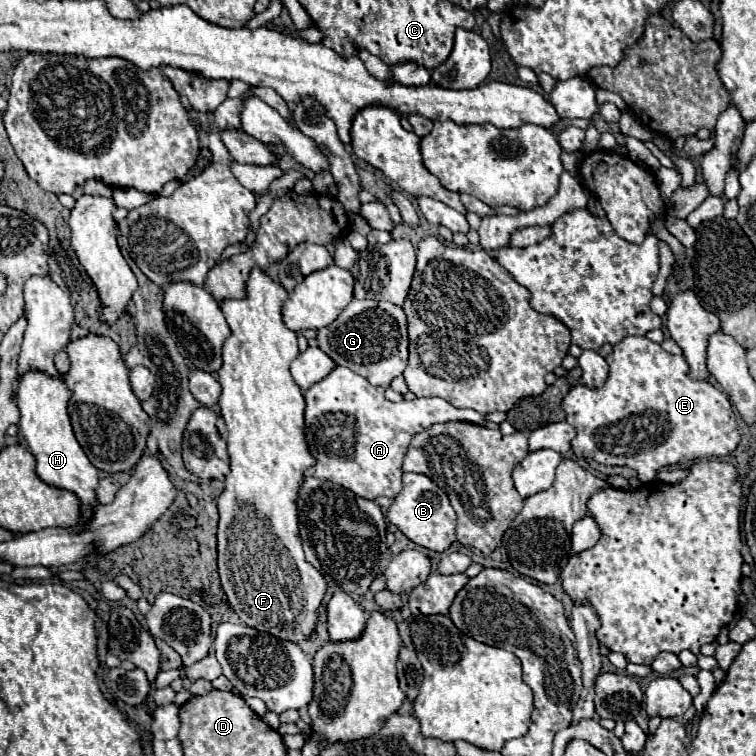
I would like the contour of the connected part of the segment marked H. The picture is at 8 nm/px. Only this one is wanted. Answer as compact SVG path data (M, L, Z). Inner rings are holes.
M29 371L21 377L17 389L17 407L21 413L19 419L19 433L23 435L29 451L37 459L37 475L43 483L65 489L77 495L79 499L79 521L77 525L87 525L93 519L93 511L97 505L97 485L99 485L99 471L89 463L87 455L81 451L77 443L69 415L67 415L67 401L71 391L65 387L61 379L49 379L49 375L37 375L37 371Z

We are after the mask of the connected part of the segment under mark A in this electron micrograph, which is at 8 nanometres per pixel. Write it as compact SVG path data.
M339 365L325 379L307 389L303 397L307 405L305 435L311 455L317 459L305 475L337 483L365 499L375 499L379 495L393 497L401 491L401 459L415 433L435 423L449 421L487 423L485 415L473 409L457 409L441 397L417 397L413 401L391 403L365 377Z

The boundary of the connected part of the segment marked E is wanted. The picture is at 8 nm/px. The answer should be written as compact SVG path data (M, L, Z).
M625 337L615 345L613 353L607 355L607 363L609 377L601 387L577 383L561 403L565 421L577 431L571 441L577 459L593 459L601 465L627 465L639 473L641 483L651 483L661 467L691 465L697 459L723 457L737 447L739 431L727 395L707 381L689 379L689 365L683 355L671 355L647 337Z

